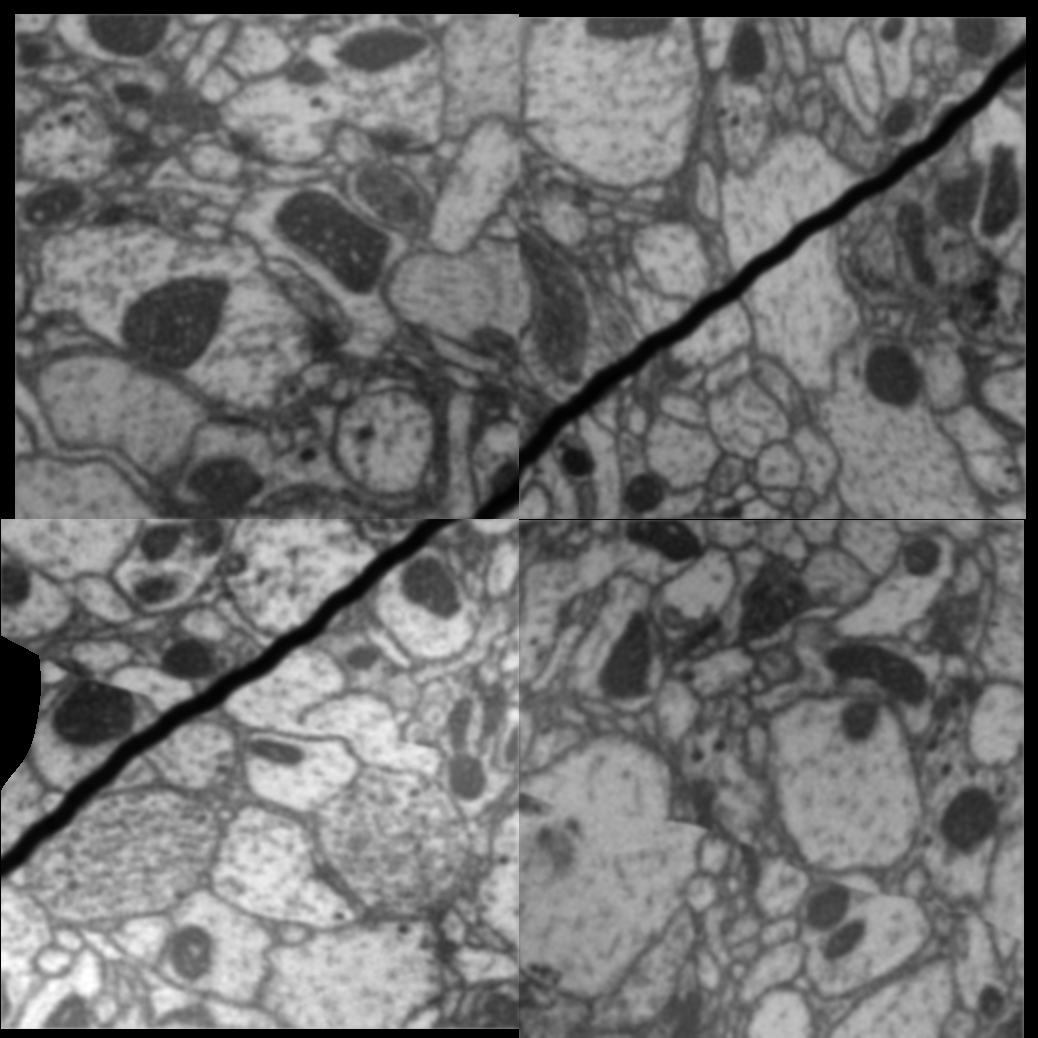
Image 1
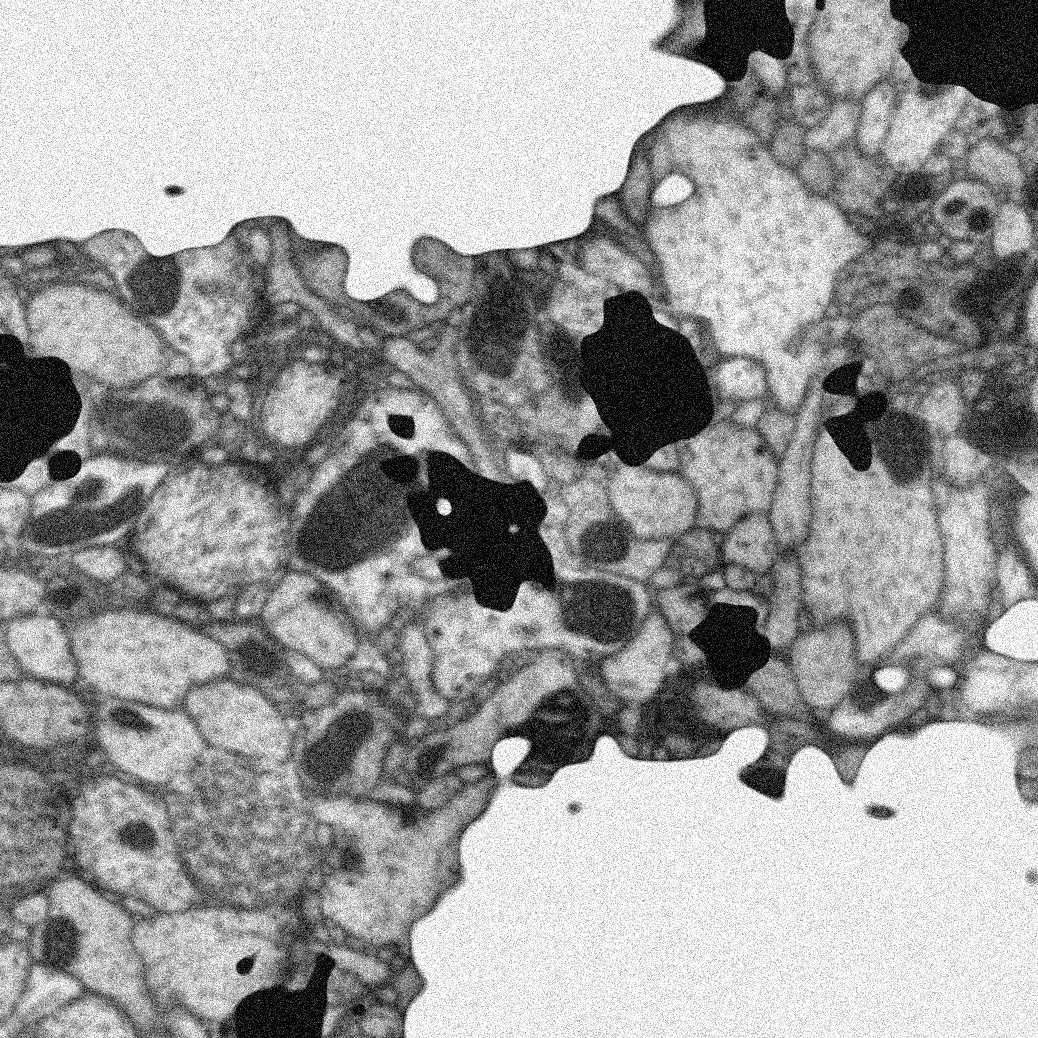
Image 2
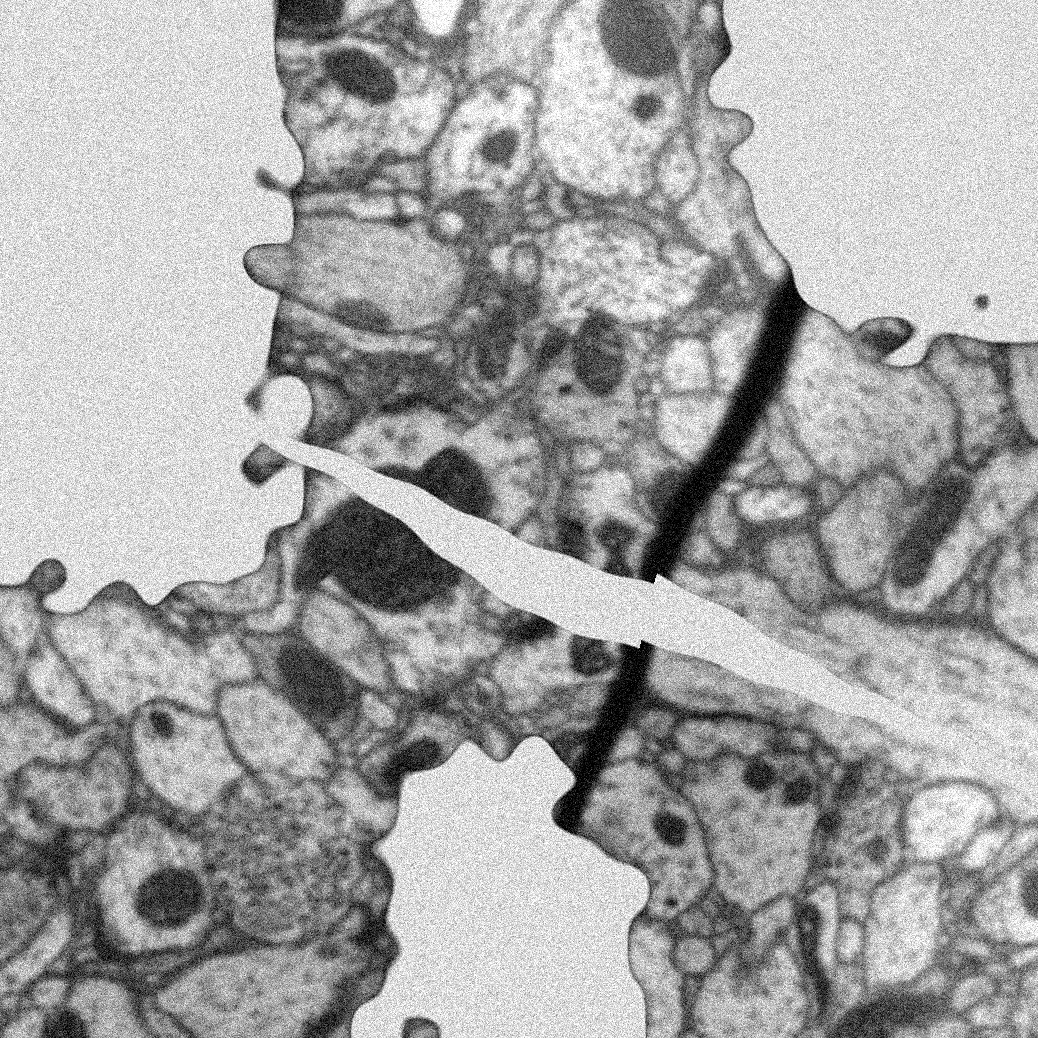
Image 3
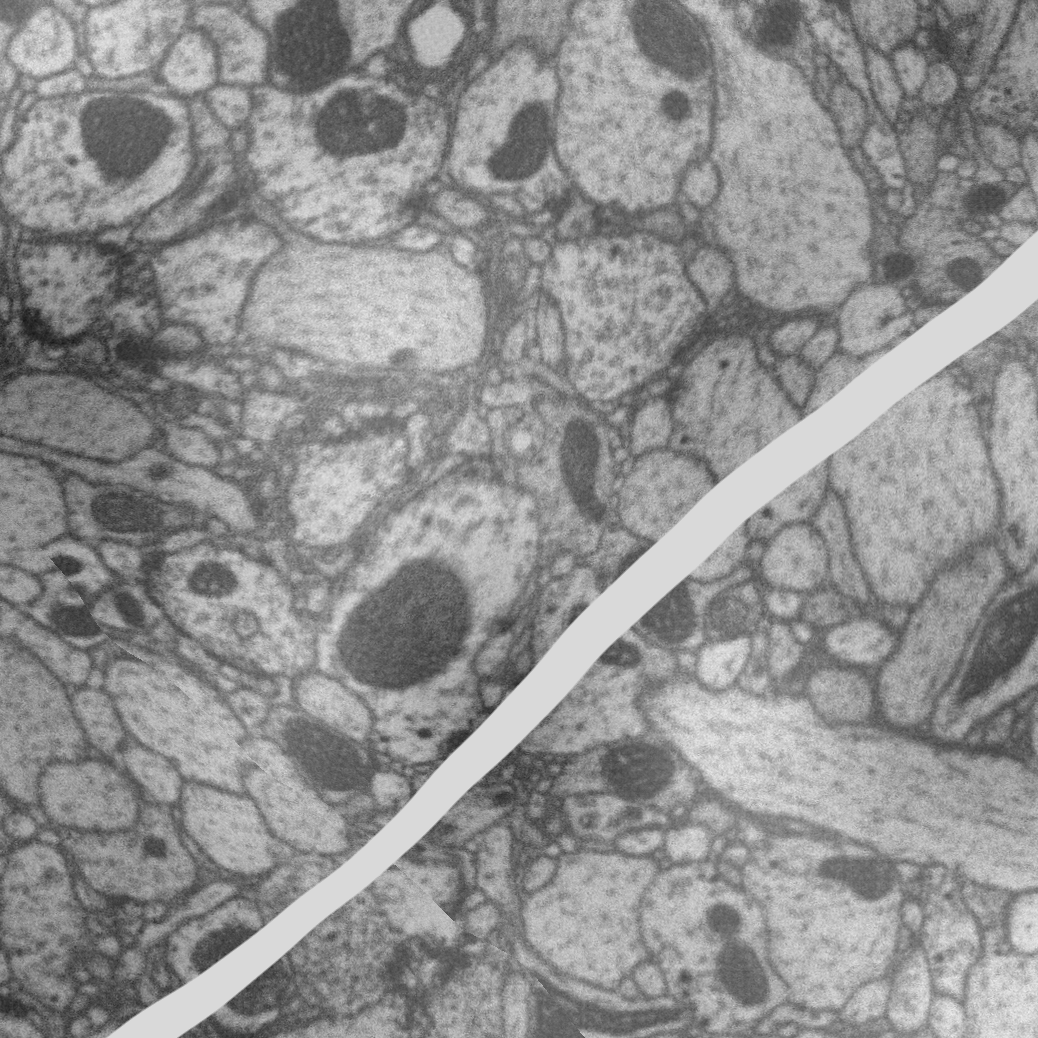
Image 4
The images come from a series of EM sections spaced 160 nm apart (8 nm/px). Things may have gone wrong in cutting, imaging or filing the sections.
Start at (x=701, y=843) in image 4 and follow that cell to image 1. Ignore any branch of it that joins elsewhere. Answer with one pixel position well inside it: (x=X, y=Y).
(x=677, y=709)

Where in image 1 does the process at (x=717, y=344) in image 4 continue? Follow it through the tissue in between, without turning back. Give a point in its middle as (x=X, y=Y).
(x=741, y=423)

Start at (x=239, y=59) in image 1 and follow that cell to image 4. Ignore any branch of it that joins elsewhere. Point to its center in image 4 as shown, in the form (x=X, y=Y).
(x=244, y=54)

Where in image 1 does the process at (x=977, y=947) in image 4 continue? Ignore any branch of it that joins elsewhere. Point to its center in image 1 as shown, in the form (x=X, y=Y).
(x=962, y=823)

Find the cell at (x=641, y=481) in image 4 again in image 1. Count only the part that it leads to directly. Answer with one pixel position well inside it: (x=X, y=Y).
(x=684, y=458)

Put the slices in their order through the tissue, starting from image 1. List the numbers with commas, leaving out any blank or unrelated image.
1, 2, 3, 4

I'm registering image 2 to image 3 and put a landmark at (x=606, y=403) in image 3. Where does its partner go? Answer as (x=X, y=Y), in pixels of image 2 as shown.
(x=569, y=440)

